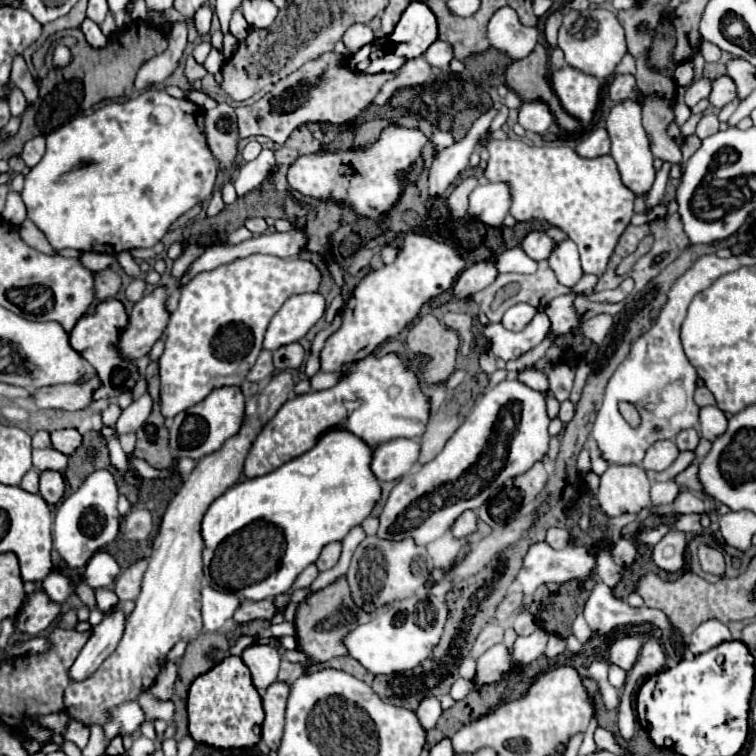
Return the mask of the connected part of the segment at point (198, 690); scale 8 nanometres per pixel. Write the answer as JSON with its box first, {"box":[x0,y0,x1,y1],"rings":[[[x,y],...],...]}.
{"box":[186,657,264,749],"rings":[[[226,657],[204,675],[198,675],[188,689],[186,709],[190,721],[188,731],[194,741],[218,749],[252,747],[260,741],[260,725],[264,721],[262,699],[252,685],[248,667],[240,657]]]}

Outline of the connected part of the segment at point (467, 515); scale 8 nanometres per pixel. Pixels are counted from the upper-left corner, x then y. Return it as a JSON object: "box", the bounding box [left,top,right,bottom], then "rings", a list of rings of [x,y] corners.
{"box":[452,509,478,537],"rings":[[[468,509],[456,519],[456,523],[452,527],[452,535],[454,537],[466,537],[466,535],[474,533],[476,527],[478,527],[478,517],[476,517],[476,513],[472,509]]]}

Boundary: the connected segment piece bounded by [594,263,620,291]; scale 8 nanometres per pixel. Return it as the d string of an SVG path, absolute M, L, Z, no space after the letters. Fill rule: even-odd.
M610 263L608 265L608 271L598 279L598 285L594 287L594 291L602 291L602 289L610 289L610 287L616 287L620 283L620 277L614 273L614 265Z

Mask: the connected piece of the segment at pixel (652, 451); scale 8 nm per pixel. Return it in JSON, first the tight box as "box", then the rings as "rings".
{"box":[642,439,678,471],"rings":[[[662,439],[662,441],[656,441],[644,455],[644,461],[642,461],[642,467],[646,471],[666,471],[674,459],[678,457],[678,447],[674,441],[670,439]]]}

